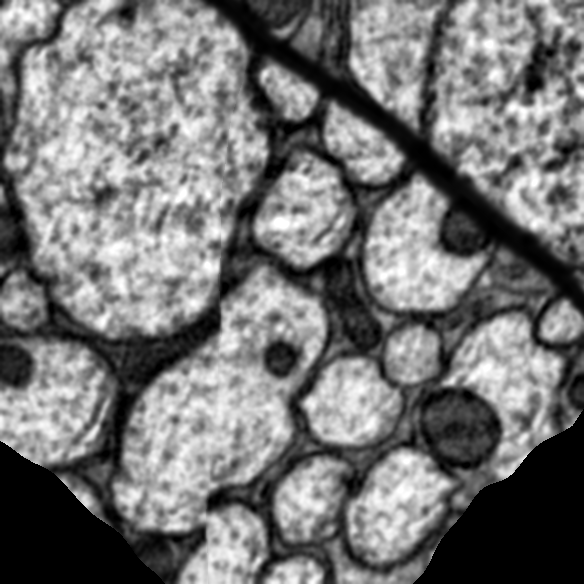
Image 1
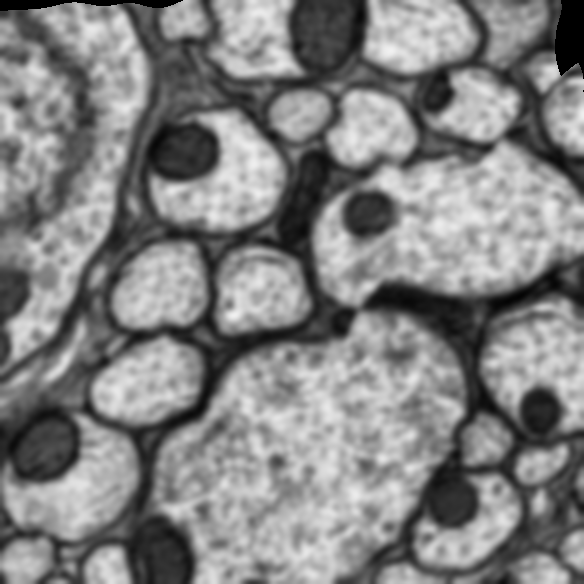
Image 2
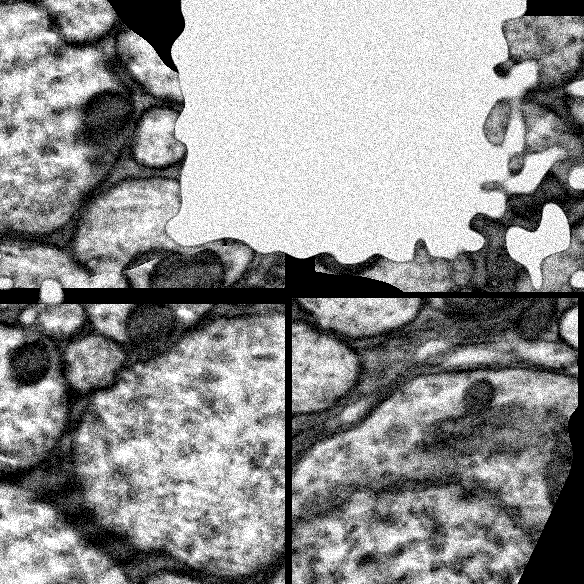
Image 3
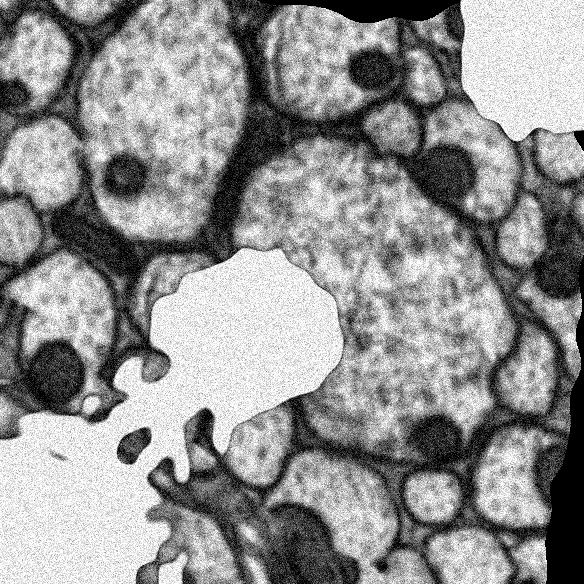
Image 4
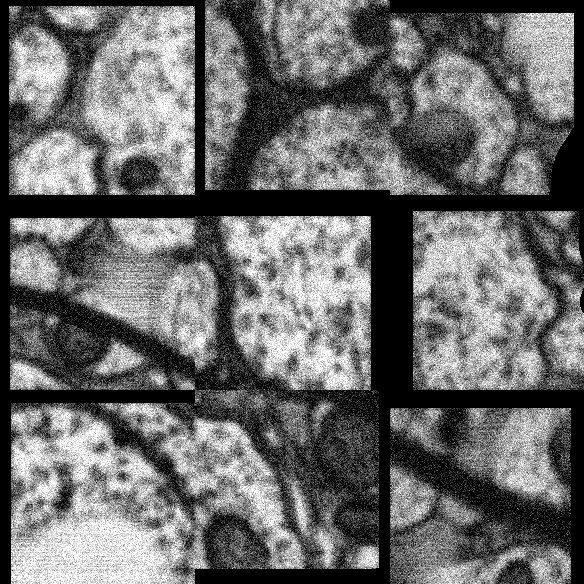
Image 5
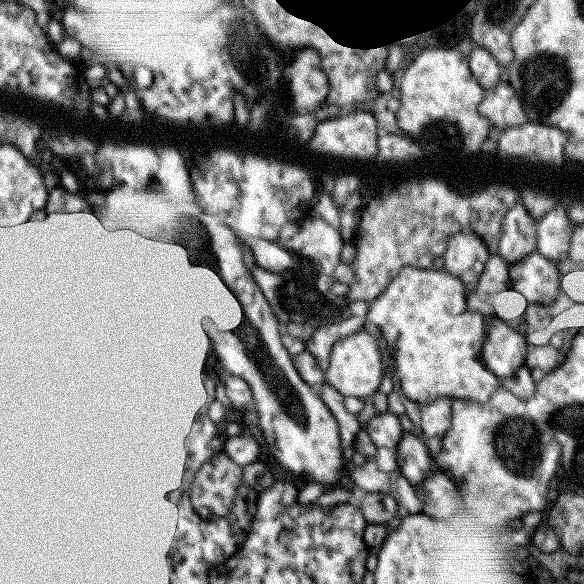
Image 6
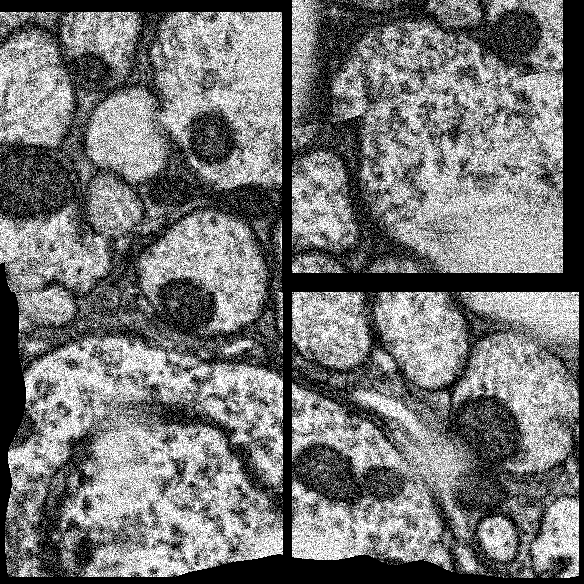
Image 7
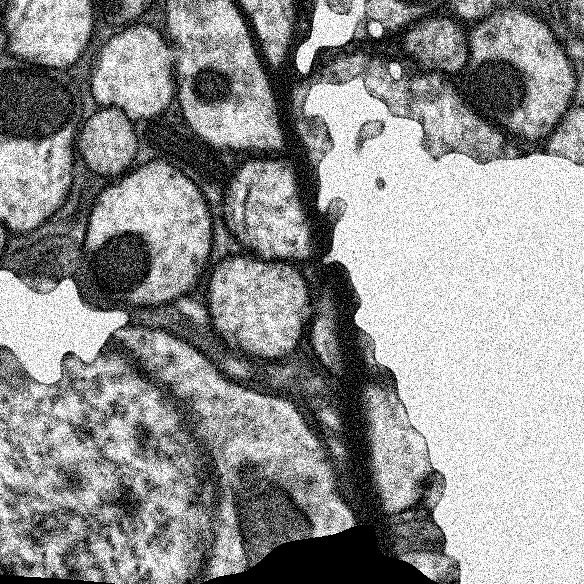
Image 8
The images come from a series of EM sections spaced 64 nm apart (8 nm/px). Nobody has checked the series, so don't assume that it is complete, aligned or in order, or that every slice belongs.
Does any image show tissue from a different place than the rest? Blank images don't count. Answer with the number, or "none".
6

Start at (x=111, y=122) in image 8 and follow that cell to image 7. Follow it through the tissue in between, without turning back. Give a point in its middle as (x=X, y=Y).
(x=114, y=209)

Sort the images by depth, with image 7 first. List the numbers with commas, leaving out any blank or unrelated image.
7, 2, 3, 4, 8, 5, 1

